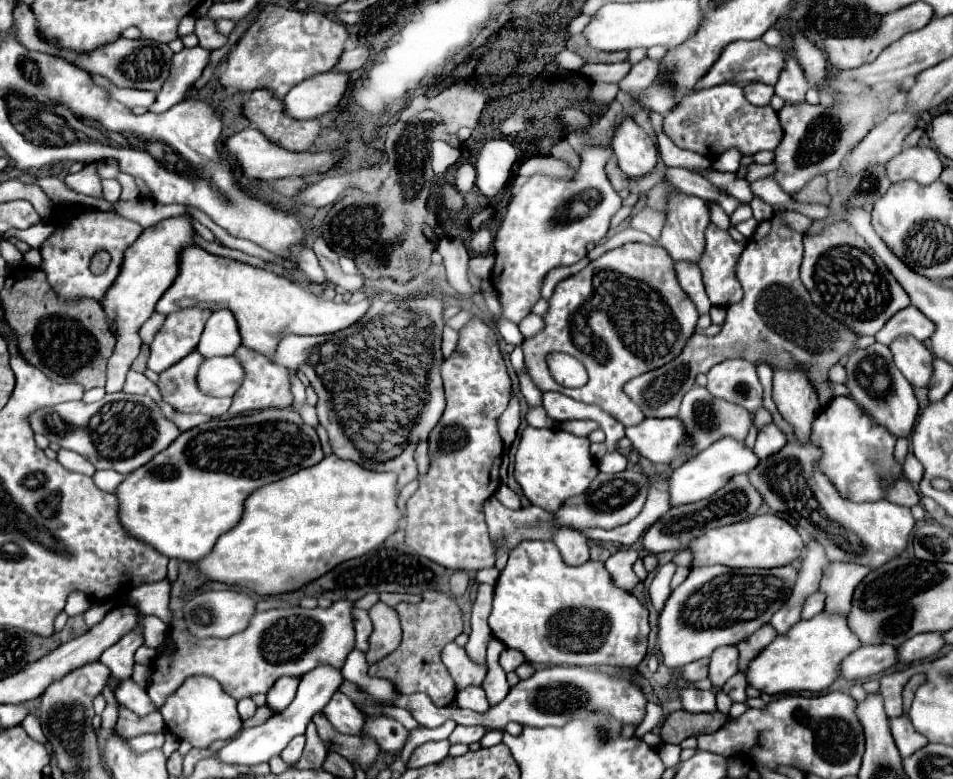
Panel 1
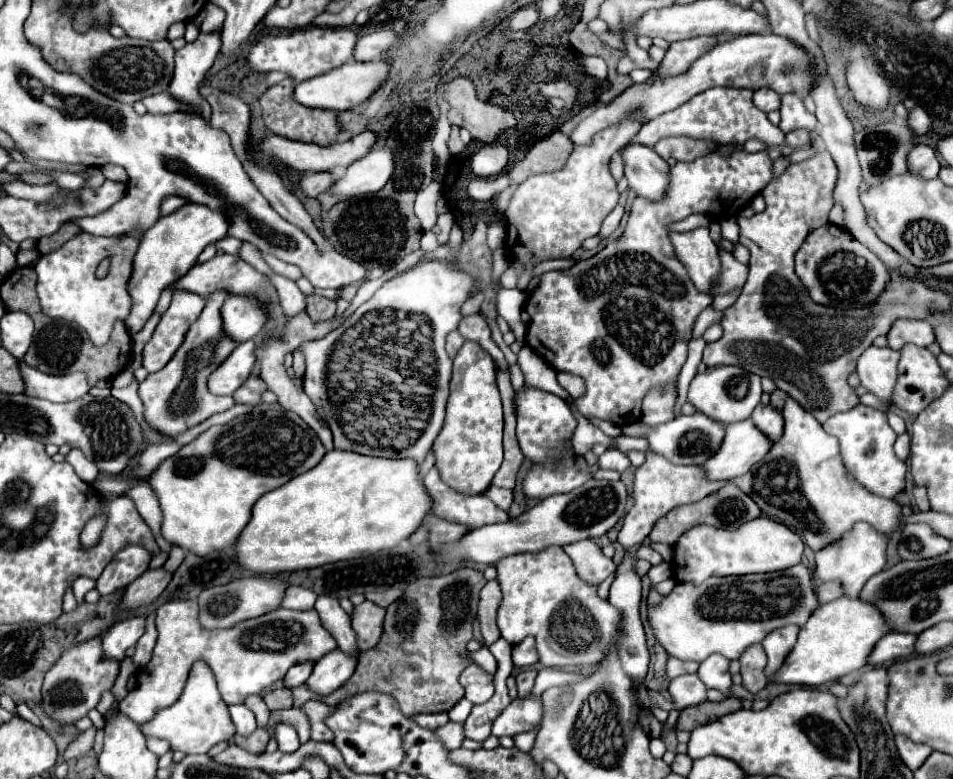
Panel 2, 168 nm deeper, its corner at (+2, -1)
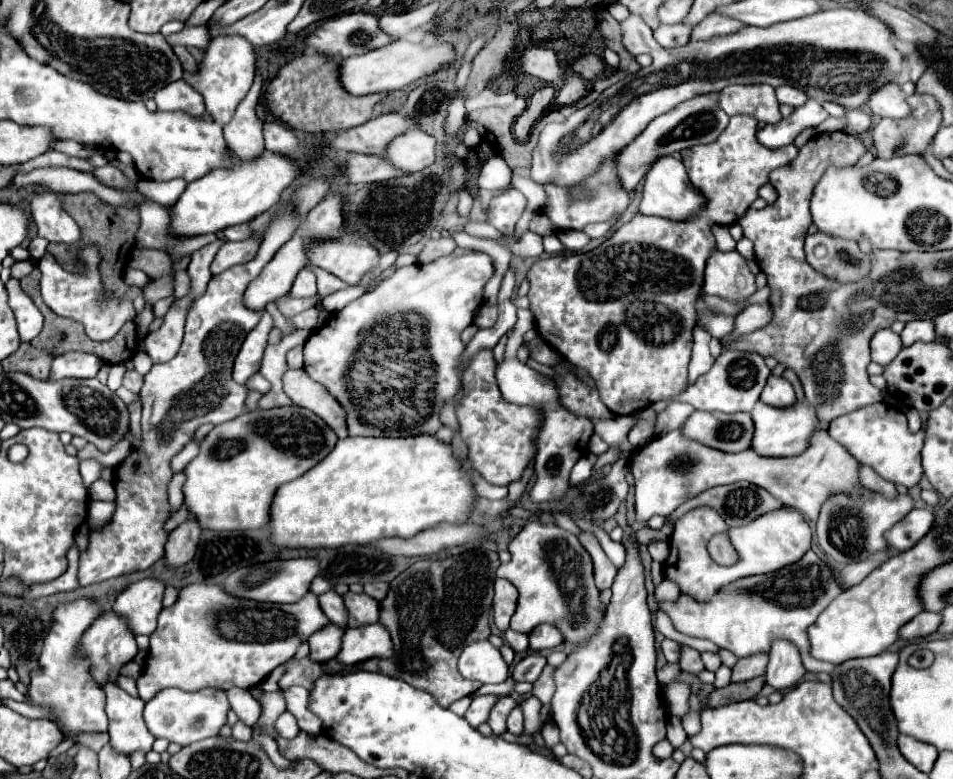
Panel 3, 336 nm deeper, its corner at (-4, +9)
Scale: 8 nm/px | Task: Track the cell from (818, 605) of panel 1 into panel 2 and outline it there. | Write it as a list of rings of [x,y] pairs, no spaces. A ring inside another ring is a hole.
[[[827,581],[827,583],[819,585],[819,587],[817,587],[817,597],[819,597],[819,603],[821,603],[821,605],[843,597],[841,583],[839,583],[839,581]]]

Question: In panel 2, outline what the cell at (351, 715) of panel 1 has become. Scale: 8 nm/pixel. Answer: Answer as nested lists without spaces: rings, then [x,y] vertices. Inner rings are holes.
[[[307,701],[301,711],[309,717],[311,723],[311,739],[313,741],[333,741],[333,733],[325,729],[325,717],[331,713],[333,707],[327,707],[321,701]]]

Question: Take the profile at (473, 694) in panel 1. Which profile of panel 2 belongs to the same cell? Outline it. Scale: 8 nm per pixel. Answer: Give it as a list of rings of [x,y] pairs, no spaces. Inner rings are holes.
[[[475,663],[469,665],[461,675],[459,675],[459,683],[465,689],[465,699],[469,699],[471,703],[479,705],[485,703],[493,697],[493,675],[485,673],[481,667],[477,667]]]

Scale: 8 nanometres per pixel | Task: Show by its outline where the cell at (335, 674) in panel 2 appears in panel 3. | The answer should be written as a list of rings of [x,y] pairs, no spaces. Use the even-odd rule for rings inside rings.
[[[371,623],[367,627],[347,629],[341,639],[341,651],[337,653],[337,661],[341,665],[355,665],[367,661],[371,657],[391,657],[393,643],[387,635],[387,629],[381,623]]]

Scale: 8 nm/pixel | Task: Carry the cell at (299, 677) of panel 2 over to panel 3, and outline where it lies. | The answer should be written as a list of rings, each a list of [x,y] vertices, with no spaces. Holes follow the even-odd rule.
[[[327,625],[323,627],[323,631],[317,631],[315,635],[309,637],[309,659],[315,663],[325,663],[329,659],[333,659],[339,653],[339,639],[343,637],[341,627],[335,625]]]

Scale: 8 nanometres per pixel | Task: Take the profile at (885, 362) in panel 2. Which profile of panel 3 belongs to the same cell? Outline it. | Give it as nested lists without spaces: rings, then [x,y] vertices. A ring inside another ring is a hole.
[[[881,329],[871,339],[871,361],[885,367],[899,355],[901,349],[903,349],[901,337],[891,329]]]

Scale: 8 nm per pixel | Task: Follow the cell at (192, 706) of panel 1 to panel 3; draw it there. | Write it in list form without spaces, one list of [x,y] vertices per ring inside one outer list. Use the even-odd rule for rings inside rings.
[[[205,687],[195,693],[185,693],[179,689],[163,689],[151,701],[145,703],[145,723],[155,737],[165,737],[179,745],[191,745],[219,735],[219,729],[227,723],[229,701],[223,689]]]

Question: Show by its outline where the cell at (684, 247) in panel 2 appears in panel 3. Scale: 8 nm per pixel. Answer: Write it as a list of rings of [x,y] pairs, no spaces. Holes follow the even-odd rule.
[[[715,249],[707,259],[703,293],[743,301],[747,295],[755,293],[755,277],[737,251]]]

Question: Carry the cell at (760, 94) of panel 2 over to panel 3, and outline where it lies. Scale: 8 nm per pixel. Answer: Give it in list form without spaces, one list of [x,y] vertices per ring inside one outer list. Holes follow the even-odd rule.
[[[791,85],[775,87],[775,95],[777,95],[779,103],[791,105],[791,107],[799,107],[799,105],[803,105],[807,101],[807,95],[803,91],[799,91],[797,87],[791,87]]]

